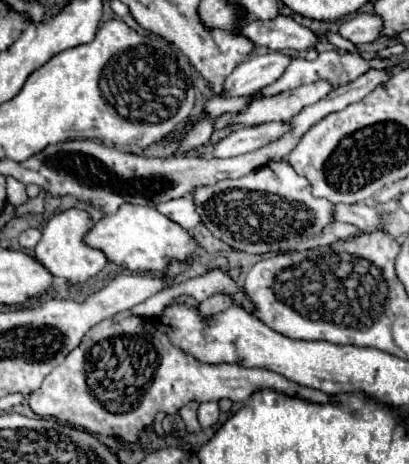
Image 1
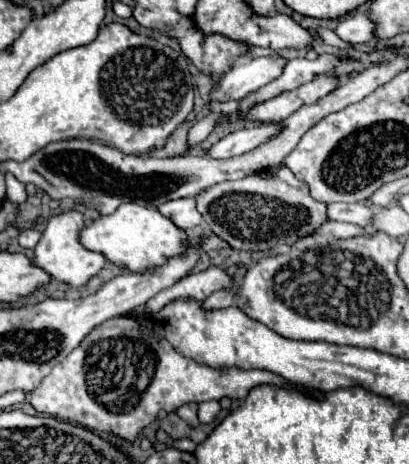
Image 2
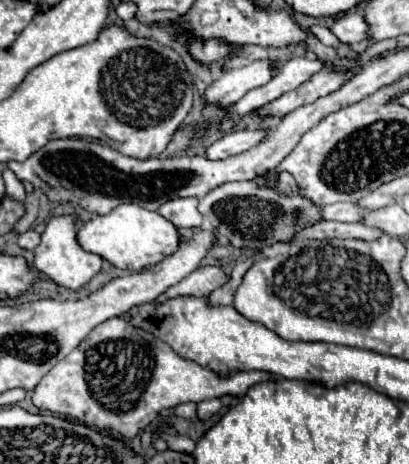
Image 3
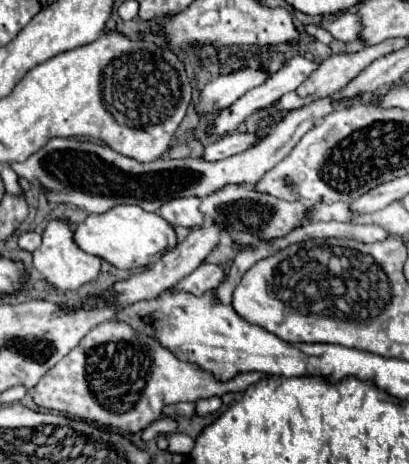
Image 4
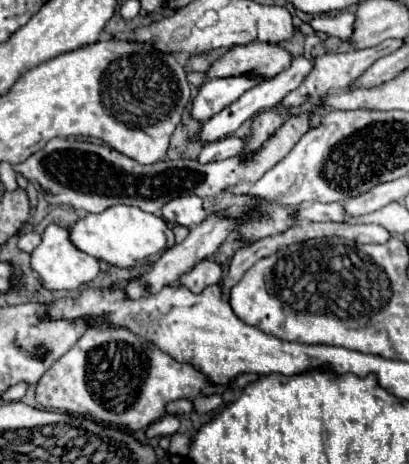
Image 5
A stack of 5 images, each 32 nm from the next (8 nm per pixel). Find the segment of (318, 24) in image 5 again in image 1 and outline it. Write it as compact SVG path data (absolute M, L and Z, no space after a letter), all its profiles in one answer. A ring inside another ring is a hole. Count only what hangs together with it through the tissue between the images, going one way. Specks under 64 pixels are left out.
M358 12L358 14L348 16L340 24L338 34L350 40L352 44L366 44L366 42L374 42L376 38L380 38L380 30L382 30L382 20L376 14Z

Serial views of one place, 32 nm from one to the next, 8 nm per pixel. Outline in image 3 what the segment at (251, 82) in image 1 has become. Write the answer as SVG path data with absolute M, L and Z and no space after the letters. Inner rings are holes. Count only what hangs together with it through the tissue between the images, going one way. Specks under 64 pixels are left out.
M256 60L256 62L244 64L240 68L224 70L206 88L204 102L210 106L226 108L226 106L238 102L248 90L264 86L276 72L278 72L278 66L270 60Z

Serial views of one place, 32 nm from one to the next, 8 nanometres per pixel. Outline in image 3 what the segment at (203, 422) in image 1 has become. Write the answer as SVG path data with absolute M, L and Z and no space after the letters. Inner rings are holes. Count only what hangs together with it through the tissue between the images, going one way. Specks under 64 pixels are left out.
M212 398L212 400L204 400L204 402L198 402L198 418L200 420L206 420L210 418L212 414L216 414L220 410L220 400L218 398Z

